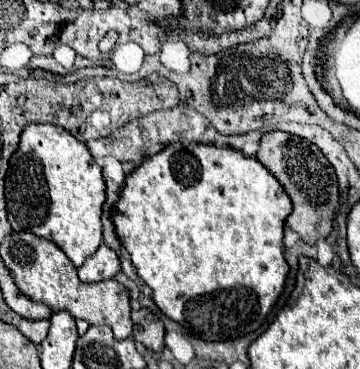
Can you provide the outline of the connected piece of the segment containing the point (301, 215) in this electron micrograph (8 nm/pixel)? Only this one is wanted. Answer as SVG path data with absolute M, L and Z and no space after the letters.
M268 132L260 140L256 158L278 178L292 200L294 212L288 216L286 226L298 232L306 244L316 244L316 240L326 238L332 232L332 220L338 208L338 180L326 156L308 140L286 132Z

